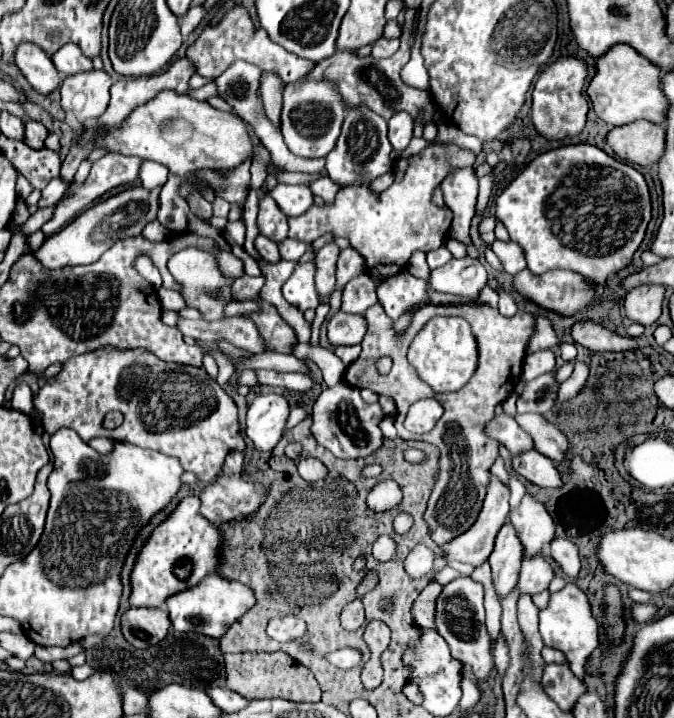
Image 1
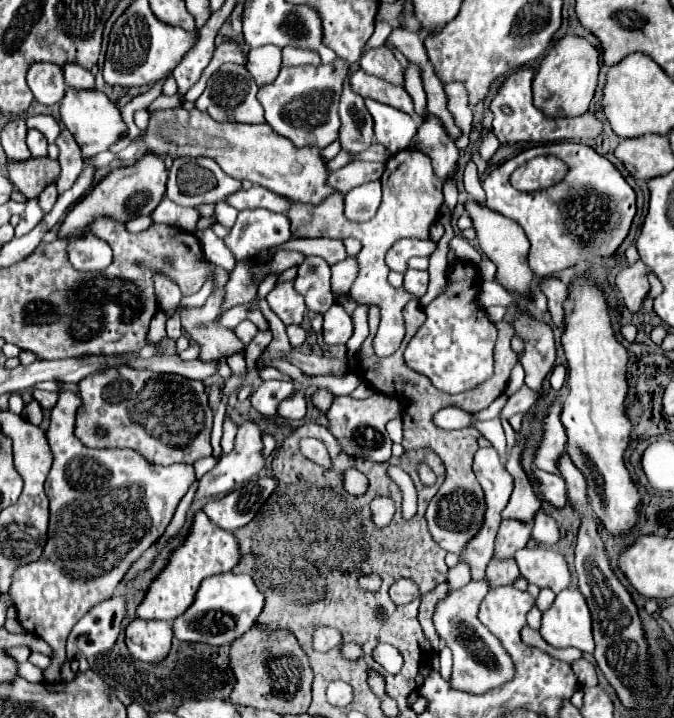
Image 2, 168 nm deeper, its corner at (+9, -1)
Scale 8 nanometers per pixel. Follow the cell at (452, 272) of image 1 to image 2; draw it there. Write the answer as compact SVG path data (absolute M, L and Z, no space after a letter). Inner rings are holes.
M407 270L405 272L403 288L409 290L413 296L421 298L427 292L427 284L429 284L429 274L425 270Z

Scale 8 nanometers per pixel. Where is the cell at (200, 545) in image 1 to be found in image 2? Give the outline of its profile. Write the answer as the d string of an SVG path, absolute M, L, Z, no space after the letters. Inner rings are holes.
M197 510L193 516L193 524L189 532L185 534L183 542L173 550L165 568L149 584L143 602L137 606L137 616L143 620L159 618L159 620L171 622L173 618L181 616L191 606L203 578L229 572L237 562L239 562L239 550L237 550L237 540L233 538L233 534L215 526L205 516L203 510Z

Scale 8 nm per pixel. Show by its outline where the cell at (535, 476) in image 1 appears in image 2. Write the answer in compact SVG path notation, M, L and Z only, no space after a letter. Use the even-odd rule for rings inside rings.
M535 468L535 470L533 470L533 476L535 476L535 480L537 480L539 492L543 494L543 498L545 498L549 504L553 504L553 506L557 506L557 508L561 508L561 506L567 504L565 480L563 480L559 474L549 474L549 472L545 472L545 470Z

